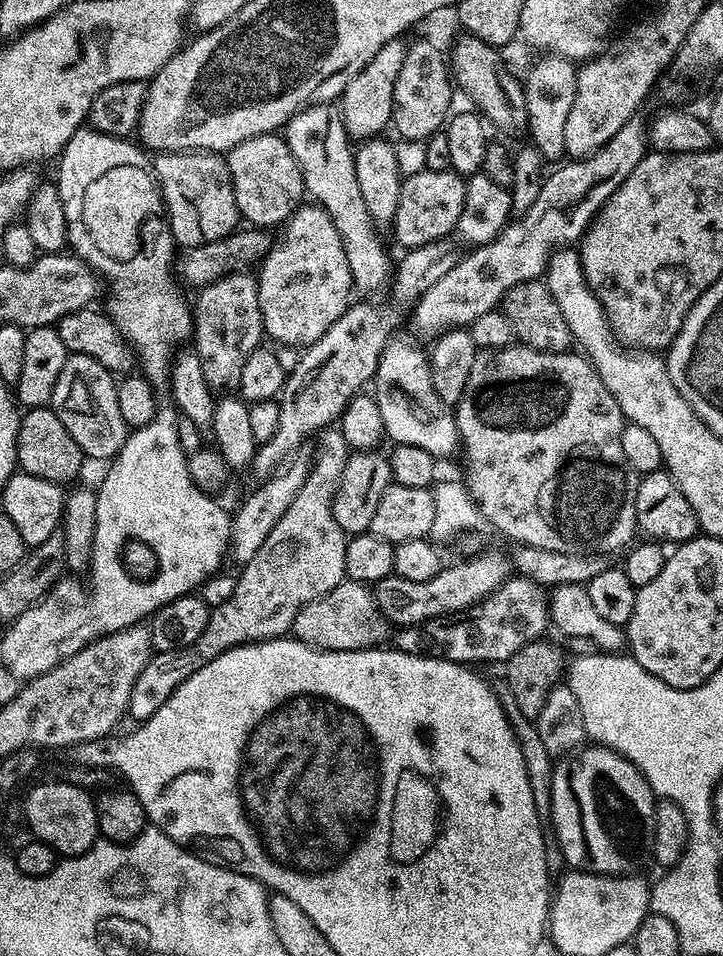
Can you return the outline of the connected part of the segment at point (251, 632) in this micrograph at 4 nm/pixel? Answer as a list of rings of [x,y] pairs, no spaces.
[[[336,426],[323,429],[316,442],[316,457],[311,457],[306,482],[302,482],[302,490],[298,490],[298,494],[294,494],[294,500],[290,502],[286,514],[282,514],[282,518],[278,518],[274,530],[270,530],[266,542],[262,542],[262,546],[258,550],[258,554],[254,554],[254,558],[250,558],[250,562],[239,569],[234,594],[230,594],[230,598],[226,598],[226,602],[222,602],[222,606],[209,611],[206,630],[202,630],[202,634],[198,634],[198,642],[194,642],[182,650],[156,652],[146,662],[142,674],[138,674],[138,682],[134,682],[134,690],[130,690],[127,710],[127,715],[133,716],[136,722],[148,720],[158,710],[162,710],[162,706],[166,706],[170,694],[174,694],[174,690],[178,690],[178,686],[182,686],[182,682],[186,682],[186,678],[190,678],[190,674],[202,670],[202,666],[206,666],[206,662],[214,662],[214,658],[218,658],[218,654],[226,654],[226,650],[234,650],[243,644],[260,644],[263,640],[287,637],[302,606],[322,598],[330,590],[337,588],[346,578],[344,571],[346,570],[346,546],[349,537],[340,529],[338,522],[334,522],[332,503],[336,497],[336,486],[342,478],[342,470],[348,461],[350,449],[346,438]]]

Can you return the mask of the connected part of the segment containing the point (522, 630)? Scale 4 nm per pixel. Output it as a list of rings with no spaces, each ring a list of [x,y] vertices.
[[[513,575],[501,588],[494,590],[486,597],[485,600],[480,600],[474,606],[470,606],[464,612],[458,612],[454,616],[439,616],[438,618],[430,618],[425,624],[409,624],[401,627],[400,632],[396,636],[396,644],[394,643],[395,651],[405,652],[406,654],[414,654],[415,656],[425,656],[426,658],[438,658],[439,660],[449,660],[455,664],[463,664],[465,666],[480,666],[476,664],[500,664],[503,665],[514,654],[518,654],[518,650],[522,650],[522,646],[533,644],[538,639],[545,635],[544,631],[550,628],[550,617],[548,615],[548,598],[549,593],[545,591],[541,585],[534,583],[532,580],[527,580],[522,575]]]

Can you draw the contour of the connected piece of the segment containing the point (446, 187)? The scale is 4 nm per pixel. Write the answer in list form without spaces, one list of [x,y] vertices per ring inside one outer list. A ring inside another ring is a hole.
[[[425,168],[422,172],[415,172],[413,176],[404,176],[391,235],[396,235],[397,242],[404,250],[451,237],[456,231],[458,218],[462,218],[462,206],[465,202],[465,177],[454,171],[435,172]]]

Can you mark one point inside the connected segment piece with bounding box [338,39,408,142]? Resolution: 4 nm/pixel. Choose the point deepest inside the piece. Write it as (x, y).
(366, 104)

